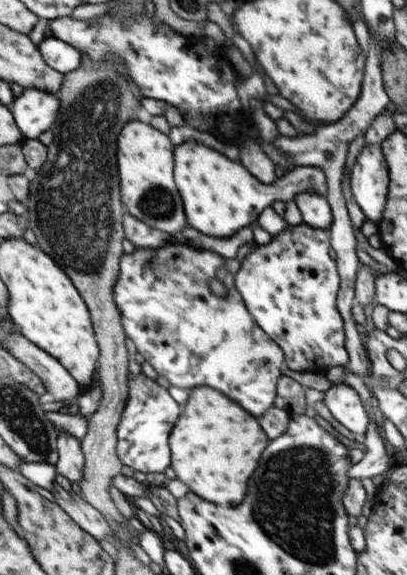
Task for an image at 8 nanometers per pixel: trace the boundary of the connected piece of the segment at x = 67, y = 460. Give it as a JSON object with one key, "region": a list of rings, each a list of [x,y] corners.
{"region":[[[57,432],[58,462],[54,465],[56,474],[64,476],[71,483],[78,483],[83,479],[85,457],[81,450],[80,439],[69,433]]]}

